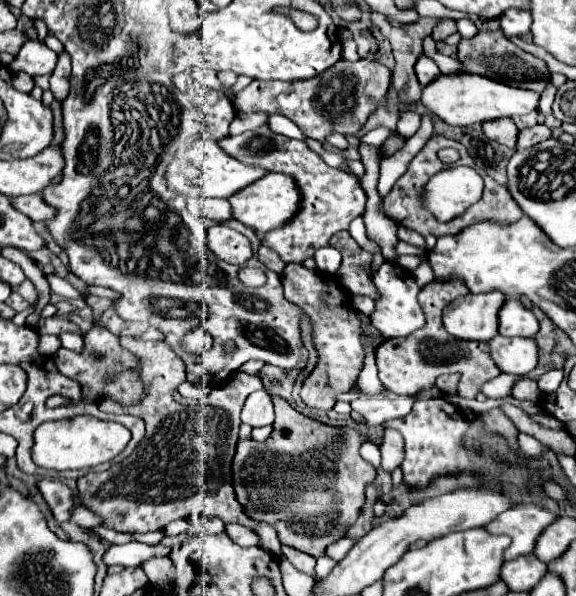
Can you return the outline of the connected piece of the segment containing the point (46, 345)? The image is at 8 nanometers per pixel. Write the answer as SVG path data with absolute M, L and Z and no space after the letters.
M40 335L40 342L38 345L38 352L42 354L54 354L62 346L60 338L53 335Z

